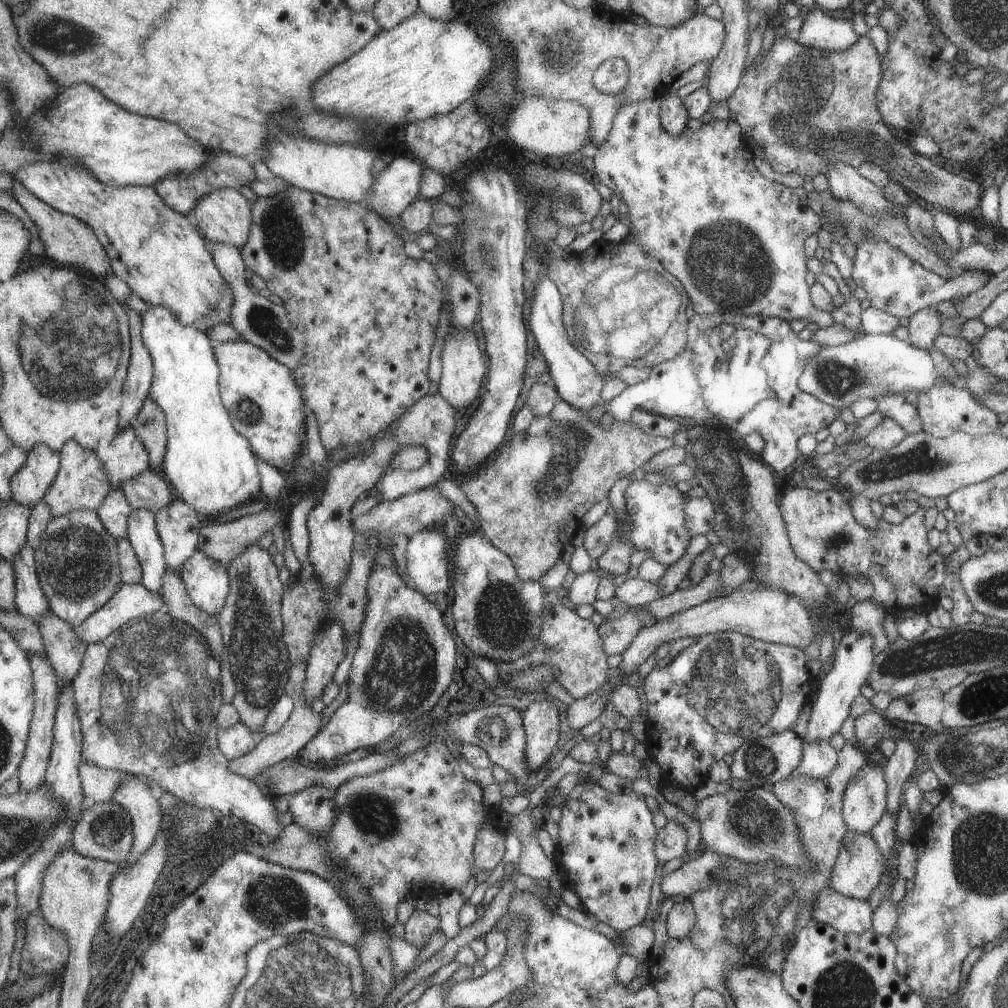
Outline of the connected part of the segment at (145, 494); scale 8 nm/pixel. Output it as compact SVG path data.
M150 467L125 480L121 490L126 494L132 510L145 509L153 514L173 499L173 492L161 473Z

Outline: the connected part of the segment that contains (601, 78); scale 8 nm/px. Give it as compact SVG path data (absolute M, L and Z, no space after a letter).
M607 58L597 66L591 76L593 87L607 96L623 92L627 86L629 75L626 60L623 58Z

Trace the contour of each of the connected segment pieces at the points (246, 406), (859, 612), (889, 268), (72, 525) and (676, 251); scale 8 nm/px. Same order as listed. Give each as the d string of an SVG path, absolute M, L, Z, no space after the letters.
M215 342L215 360L219 360L219 368L223 368L223 376L219 377L219 388L223 388L223 404L227 404L227 412L231 412L231 424L235 424L235 432L250 442L254 455L269 466L277 468L283 474L291 470L291 462L297 454L302 454L305 438L305 413L302 389L295 384L293 372L279 364L269 353L252 345L250 342Z
M868 598L855 602L850 607L850 612L853 620L850 628L859 634L869 634L873 638L873 648L871 648L873 654L882 653L889 644L882 627L883 620L887 616L883 606L871 602Z
M865 238L856 247L850 277L855 286L865 291L871 307L899 319L902 316L910 317L922 308L935 306L941 300L954 302L959 296L967 296L981 288L988 281L989 275L983 271L965 270L955 278L945 280L905 256L899 248L891 248L885 240Z
M79 508L79 510L73 510L65 516L52 518L43 534L43 540L36 550L36 563L41 579L41 588L47 594L54 614L70 622L73 627L79 626L89 616L103 608L119 592L124 582L118 546L119 541L109 534L98 511Z
M655 97L652 99L637 100L637 102L627 102L617 108L617 113L609 128L609 134L605 142L597 147L593 156L593 170L601 184L605 184L616 198L627 206L627 215L629 220L629 234L634 236L635 244L642 250L643 254L655 258L667 272L682 281L683 288L687 289L689 303L691 303L695 314L721 314L731 313L739 316L749 316L750 314L760 314L766 317L777 317L781 320L804 319L807 322L813 322L819 328L829 328L834 323L831 314L820 311L809 302L807 294L807 284L803 280L805 274L805 256L803 256L803 240L811 234L816 234L820 229L819 218L815 212L807 206L807 193L803 187L789 188L780 183L771 181L763 177L755 169L755 157L751 148L744 139L743 129L733 120L713 119L701 126L697 130L688 129L687 127L677 134L671 136L661 125L661 104L662 98Z

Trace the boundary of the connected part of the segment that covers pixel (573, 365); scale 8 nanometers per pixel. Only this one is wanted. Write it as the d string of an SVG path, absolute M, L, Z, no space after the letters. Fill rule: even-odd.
M547 277L537 280L533 284L533 296L531 295L531 308L529 307L527 326L533 333L540 354L546 360L553 387L561 401L580 411L587 412L595 404L601 402L603 377L595 372L591 361L581 355L581 352L571 344L561 320L561 313L562 300L555 283Z

